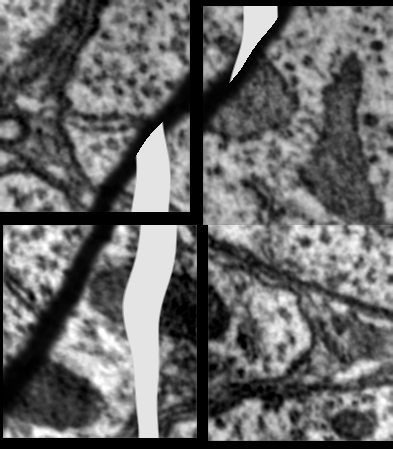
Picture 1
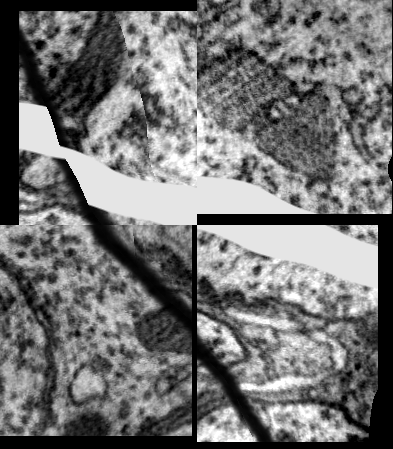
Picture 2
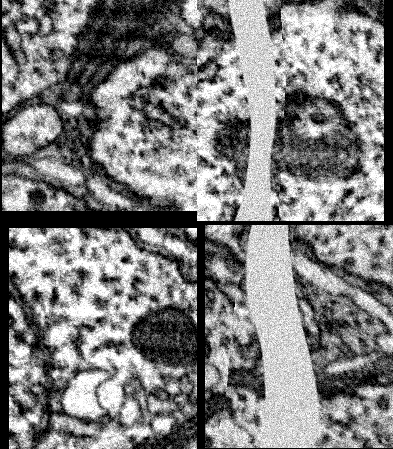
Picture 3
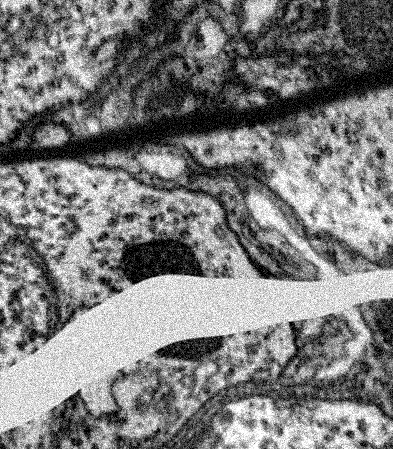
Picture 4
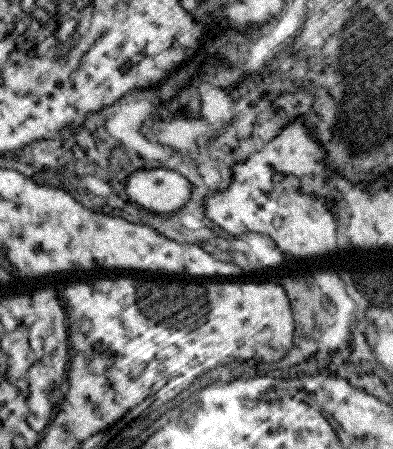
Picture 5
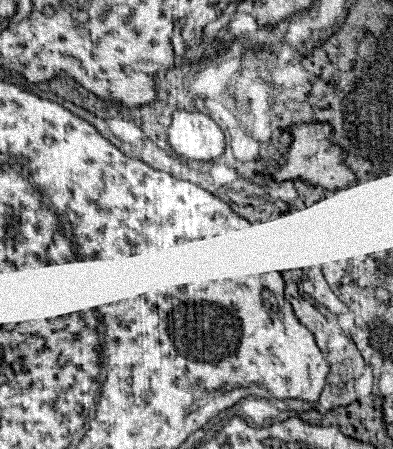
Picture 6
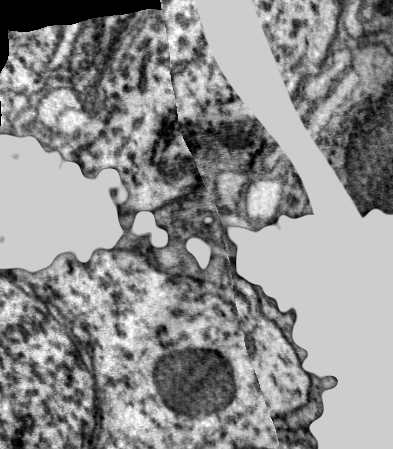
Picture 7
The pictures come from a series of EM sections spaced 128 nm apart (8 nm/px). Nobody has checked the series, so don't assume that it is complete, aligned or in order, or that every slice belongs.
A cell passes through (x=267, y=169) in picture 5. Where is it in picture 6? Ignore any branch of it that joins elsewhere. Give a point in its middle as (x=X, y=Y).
(x=310, y=156)

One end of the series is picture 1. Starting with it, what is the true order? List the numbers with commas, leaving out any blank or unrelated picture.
1, 2, 3, 4, 5, 6, 7

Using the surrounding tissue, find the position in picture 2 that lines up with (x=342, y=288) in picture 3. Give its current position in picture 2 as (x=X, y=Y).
(x=274, y=312)

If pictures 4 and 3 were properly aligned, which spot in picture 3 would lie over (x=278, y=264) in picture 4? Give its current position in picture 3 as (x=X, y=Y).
(x=308, y=289)

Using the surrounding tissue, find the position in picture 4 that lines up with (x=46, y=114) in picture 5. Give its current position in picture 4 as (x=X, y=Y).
(x=45, y=111)

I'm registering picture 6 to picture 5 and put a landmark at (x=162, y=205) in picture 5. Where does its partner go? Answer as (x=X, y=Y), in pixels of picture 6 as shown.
(x=193, y=159)

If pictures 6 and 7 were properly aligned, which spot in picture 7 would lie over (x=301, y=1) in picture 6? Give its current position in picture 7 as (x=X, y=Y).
(x=316, y=40)

